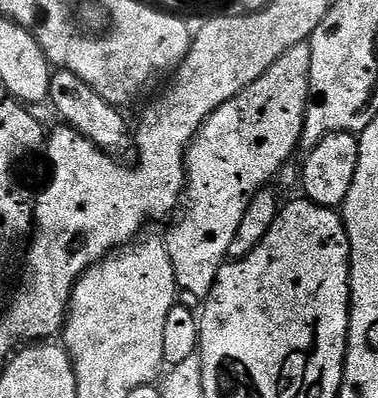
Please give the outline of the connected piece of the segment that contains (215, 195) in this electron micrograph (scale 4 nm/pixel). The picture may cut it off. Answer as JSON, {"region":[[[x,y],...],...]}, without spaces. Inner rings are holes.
{"region":[[[298,43],[279,58],[261,78],[253,81],[253,85],[249,85],[237,97],[225,101],[225,105],[208,115],[202,129],[187,148],[185,206],[178,212],[174,220],[176,223],[165,234],[169,261],[173,261],[175,286],[180,292],[188,291],[189,294],[196,295],[196,300],[202,301],[213,289],[217,273],[228,262],[229,245],[233,245],[237,229],[241,229],[241,219],[249,209],[251,198],[264,190],[270,184],[267,182],[274,180],[292,162],[291,154],[295,150],[300,150],[307,101],[312,90],[311,48],[307,43]]]}

